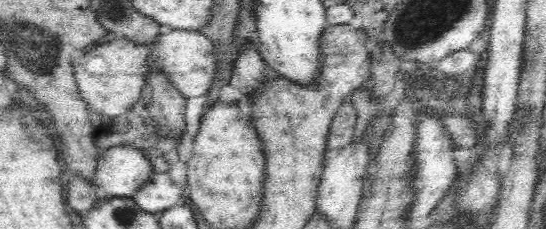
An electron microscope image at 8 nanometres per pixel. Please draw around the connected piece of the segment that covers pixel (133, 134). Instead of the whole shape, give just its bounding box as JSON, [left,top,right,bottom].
[90,98,179,174]

